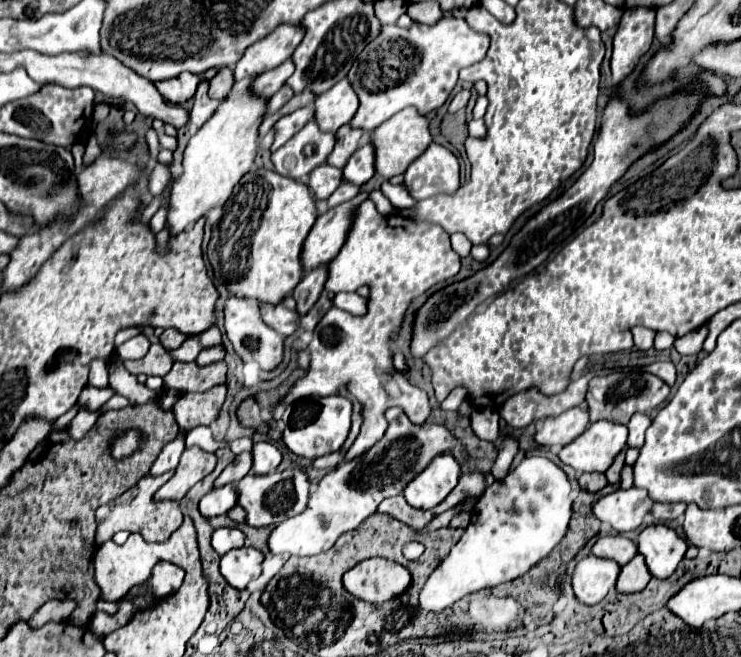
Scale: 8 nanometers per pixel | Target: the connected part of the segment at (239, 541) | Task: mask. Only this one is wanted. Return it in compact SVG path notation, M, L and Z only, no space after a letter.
M217 528L213 532L211 544L223 556L233 548L241 548L245 544L245 534L239 528Z

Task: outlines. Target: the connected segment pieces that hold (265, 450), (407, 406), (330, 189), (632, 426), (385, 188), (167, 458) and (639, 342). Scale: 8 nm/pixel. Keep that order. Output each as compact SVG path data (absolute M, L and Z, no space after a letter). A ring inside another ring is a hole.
M257 442L253 446L253 474L269 474L281 464L281 452L271 442Z
M365 200L359 206L359 214L353 222L345 246L329 262L329 280L325 284L325 290L334 294L355 292L365 284L373 293L367 304L369 310L363 318L351 316L345 311L328 311L323 316L313 332L313 340L309 342L311 366L305 376L291 388L291 392L283 400L283 406L303 396L331 396L341 394L343 390L353 394L363 406L363 424L345 458L361 456L383 438L387 430L385 410L391 406L401 406L409 420L423 424L431 412L425 392L409 388L393 400L387 396L385 386L391 380L401 378L401 374L393 366L393 352L389 348L389 342L399 332L409 304L431 286L455 276L459 268L461 258L453 252L449 236L445 230L441 230L441 226L437 226L435 230L435 224L429 222L415 222L405 216L381 216L375 210L375 204L371 200ZM425 246L433 250L433 262L425 262Z
M323 164L323 166L317 166L317 170L313 170L313 174L309 178L309 188L313 190L317 200L327 200L337 190L341 180L343 180L341 170L333 168L329 164Z
M635 414L627 424L627 428L629 428L627 446L641 448L643 440L645 440L645 430L649 428L649 424L651 424L651 418L647 414Z
M383 182L381 184L381 192L391 200L391 204L395 206L395 208L399 208L399 210L411 210L411 208L415 208L415 204L417 204L417 200L405 190L405 186L393 186L391 182Z
M179 428L177 438L173 438L173 440L161 450L161 454L157 456L157 460L155 460L155 464L153 464L151 472L149 472L151 476L159 476L159 474L163 474L163 472L167 472L167 470L175 470L175 468L177 468L179 458L181 458L181 454L183 454L183 450L185 450L185 436L187 436L187 430Z
M635 326L633 328L633 340L635 340L635 346L639 350L649 350L653 346L653 338L655 338L655 332L649 330L649 328L643 328L643 326Z

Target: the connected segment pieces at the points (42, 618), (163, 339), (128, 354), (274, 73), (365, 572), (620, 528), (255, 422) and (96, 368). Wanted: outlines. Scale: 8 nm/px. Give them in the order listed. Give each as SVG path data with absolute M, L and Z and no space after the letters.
M51 600L47 604L43 604L33 618L29 620L31 628L41 628L47 622L65 622L69 618L69 614L75 610L75 602L73 600Z
M167 328L167 330L159 336L159 342L161 342L167 350L179 348L179 344L183 344L183 340L187 340L187 336L181 334L181 332L177 332L175 328Z
M139 334L139 336L127 340L125 344L121 344L117 348L117 354L121 360L139 360L147 350L149 350L149 340L143 334Z
M285 60L281 66L257 76L253 82L253 90L257 90L257 94L265 98L271 98L285 84L285 78L289 78L289 74L293 74L293 62Z
M369 558L345 572L343 584L345 590L353 596L365 602L383 604L403 594L411 584L411 576L407 568L397 562L385 558Z
M629 488L629 490L615 490L603 498L599 498L593 504L593 514L601 520L611 524L619 534L635 530L645 516L649 514L653 506L653 500L647 496L641 488Z
M255 398L243 400L241 406L239 406L239 410L237 410L237 416L239 416L239 420L241 420L243 426L251 426L251 428L255 428L261 434L267 432L267 424L259 416L259 406L257 406Z
M91 360L89 364L89 384L95 388L107 388L107 370L109 370L109 360Z

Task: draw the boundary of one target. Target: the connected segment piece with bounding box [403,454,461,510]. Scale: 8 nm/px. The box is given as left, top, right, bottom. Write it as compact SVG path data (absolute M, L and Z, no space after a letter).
M451 454L437 456L413 482L405 486L405 500L413 508L433 508L457 486L461 466Z

